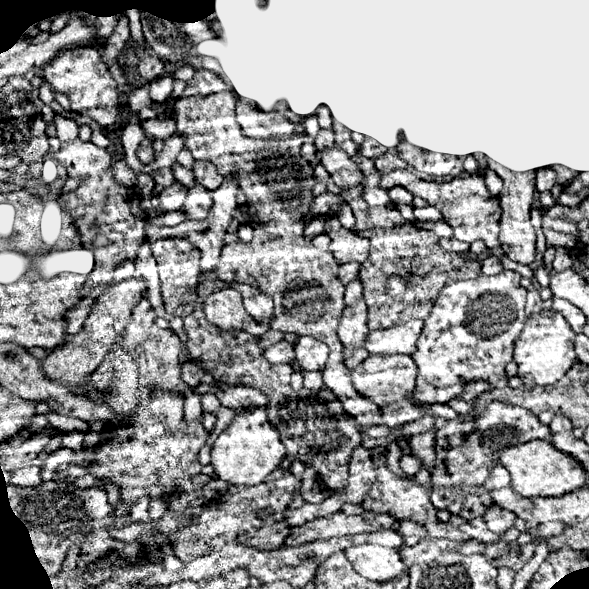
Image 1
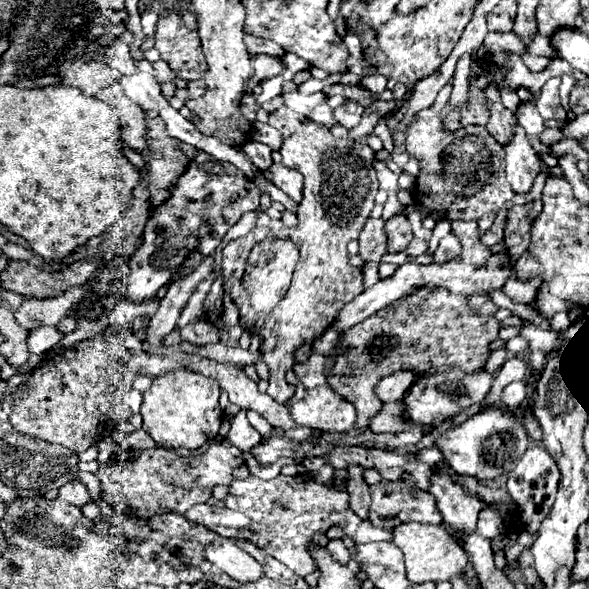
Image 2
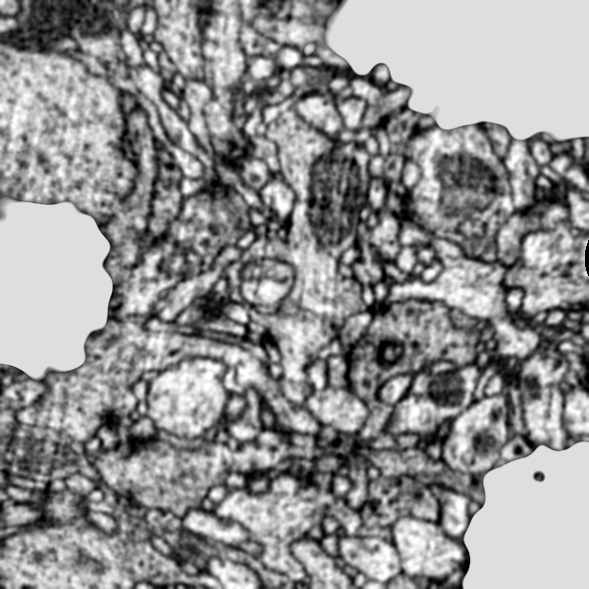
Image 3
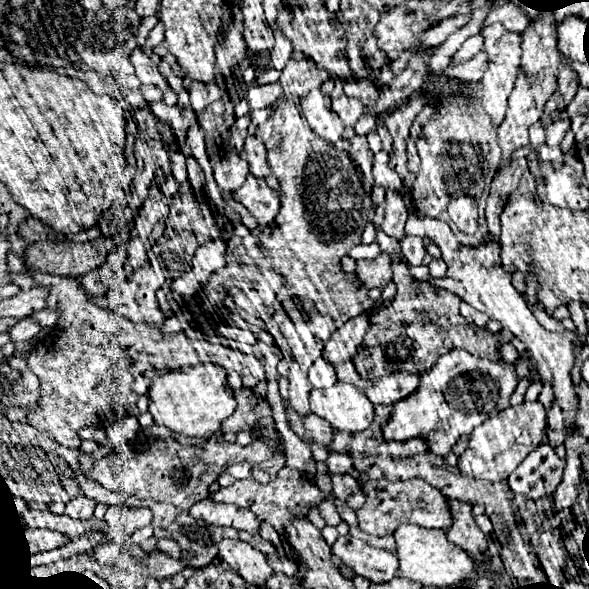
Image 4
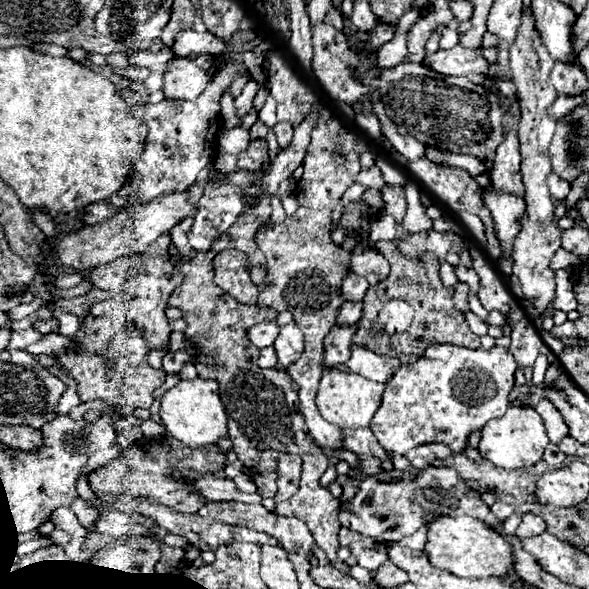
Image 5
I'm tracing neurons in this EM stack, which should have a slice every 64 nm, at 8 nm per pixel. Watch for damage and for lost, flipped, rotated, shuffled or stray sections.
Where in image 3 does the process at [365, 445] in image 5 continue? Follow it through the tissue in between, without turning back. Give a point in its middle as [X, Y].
[93, 381]

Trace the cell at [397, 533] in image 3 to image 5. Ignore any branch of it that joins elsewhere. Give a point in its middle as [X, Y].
[458, 544]

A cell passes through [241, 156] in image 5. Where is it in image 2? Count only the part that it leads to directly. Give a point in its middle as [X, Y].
[289, 180]

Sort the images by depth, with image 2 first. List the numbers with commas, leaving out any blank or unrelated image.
2, 3, 4, 1, 5

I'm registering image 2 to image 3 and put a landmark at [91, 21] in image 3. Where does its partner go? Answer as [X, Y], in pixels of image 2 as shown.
[85, 49]

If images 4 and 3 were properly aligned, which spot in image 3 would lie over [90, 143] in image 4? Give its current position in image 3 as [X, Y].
[79, 133]

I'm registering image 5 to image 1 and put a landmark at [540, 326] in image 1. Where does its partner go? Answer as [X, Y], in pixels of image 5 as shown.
[515, 417]

